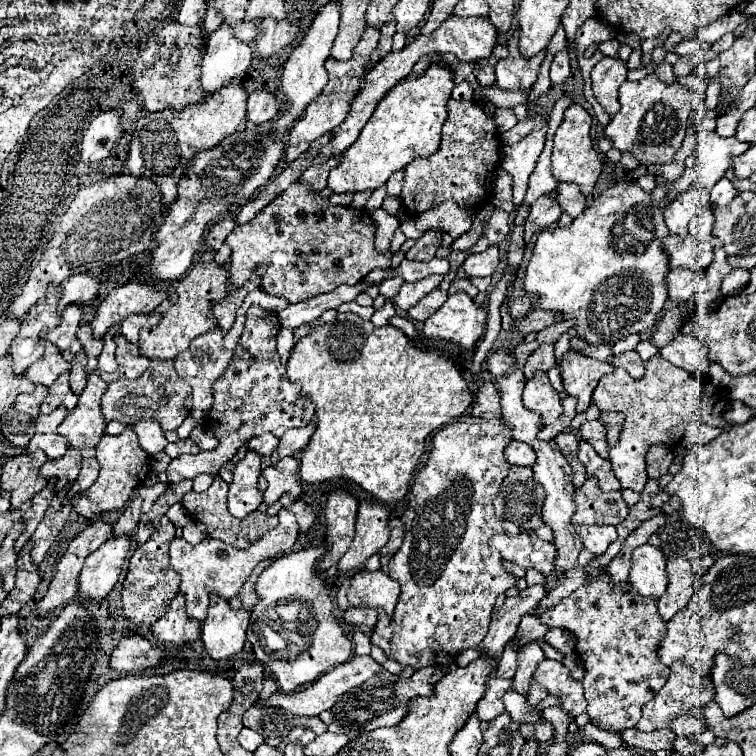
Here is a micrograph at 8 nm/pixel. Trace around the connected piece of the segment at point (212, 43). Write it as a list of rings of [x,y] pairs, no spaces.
[[[220,26],[206,44],[206,54],[202,60],[202,90],[204,96],[212,96],[226,82],[238,78],[250,68],[252,46],[240,42],[228,26]]]

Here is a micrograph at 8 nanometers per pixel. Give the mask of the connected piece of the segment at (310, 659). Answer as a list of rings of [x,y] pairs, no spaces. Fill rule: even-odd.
[[[324,546],[300,550],[300,552],[288,554],[284,558],[278,558],[270,568],[266,568],[258,576],[256,594],[258,594],[260,602],[254,606],[254,610],[250,614],[248,642],[254,648],[256,660],[274,676],[274,680],[280,684],[282,692],[298,690],[300,686],[320,678],[324,672],[332,670],[334,666],[344,664],[352,654],[352,642],[348,640],[338,618],[334,616],[334,604],[332,604],[330,592],[316,574],[316,562],[320,562],[322,556],[324,556]]]

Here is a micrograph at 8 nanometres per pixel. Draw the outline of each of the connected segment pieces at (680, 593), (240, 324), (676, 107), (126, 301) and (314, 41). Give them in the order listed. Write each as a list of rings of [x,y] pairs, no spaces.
[[[670,558],[666,564],[668,572],[668,588],[658,598],[658,612],[662,620],[670,620],[678,610],[682,610],[688,602],[688,598],[694,592],[696,574],[692,570],[692,564],[684,558]]]
[[[256,288],[254,292],[250,292],[242,306],[238,308],[238,316],[236,316],[236,322],[234,326],[222,334],[218,328],[214,328],[212,332],[206,332],[204,336],[198,336],[190,346],[188,346],[188,352],[182,352],[176,360],[174,360],[174,366],[176,366],[176,372],[182,380],[186,380],[190,386],[192,386],[192,396],[194,396],[194,406],[192,406],[192,418],[198,422],[198,424],[204,424],[208,420],[208,412],[212,408],[212,386],[218,378],[224,376],[224,372],[228,370],[228,364],[236,352],[236,346],[238,346],[238,340],[240,340],[240,334],[242,334],[242,328],[244,328],[244,318],[246,318],[246,310],[256,304],[264,310],[270,310],[270,312],[278,312],[278,310],[284,310],[288,306],[286,300],[280,300],[278,296],[268,296],[262,288]]]
[[[654,76],[620,86],[620,110],[612,116],[604,134],[612,140],[612,148],[632,154],[640,164],[668,164],[680,150],[684,130],[690,116],[690,102],[682,84],[664,84]]]
[[[130,282],[114,288],[97,309],[96,324],[94,320],[90,322],[94,338],[102,338],[112,326],[120,326],[120,322],[132,314],[150,314],[164,298],[166,292],[146,284]]]
[[[338,2],[330,4],[328,8],[322,8],[316,16],[316,20],[312,22],[308,34],[304,36],[304,40],[300,42],[300,46],[296,46],[296,50],[290,54],[288,62],[284,64],[284,72],[282,72],[282,94],[284,94],[284,110],[282,114],[278,114],[278,118],[274,120],[274,126],[270,130],[270,134],[274,136],[282,136],[290,124],[294,124],[300,114],[306,110],[306,106],[316,100],[316,96],[322,92],[324,84],[328,82],[328,74],[324,72],[324,62],[330,56],[330,48],[334,44],[336,32],[338,32],[338,20],[340,20],[340,10],[338,10]]]

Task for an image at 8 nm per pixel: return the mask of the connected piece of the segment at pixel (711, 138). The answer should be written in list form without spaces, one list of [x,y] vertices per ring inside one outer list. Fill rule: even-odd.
[[[700,132],[696,138],[694,156],[700,162],[700,182],[702,188],[712,188],[718,178],[724,176],[724,170],[732,164],[736,156],[742,156],[752,144],[736,140],[736,136],[722,138],[716,132]]]

